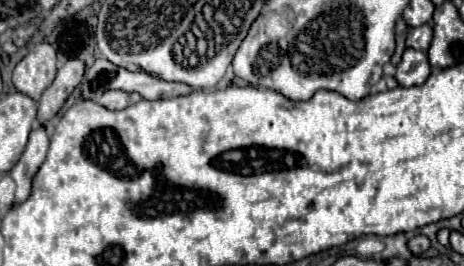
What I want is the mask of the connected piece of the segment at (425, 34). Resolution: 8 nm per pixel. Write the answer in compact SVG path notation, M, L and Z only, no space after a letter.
M424 24L424 26L418 26L418 28L410 28L408 38L406 38L406 46L426 52L428 46L430 46L430 40L432 40L432 26Z

